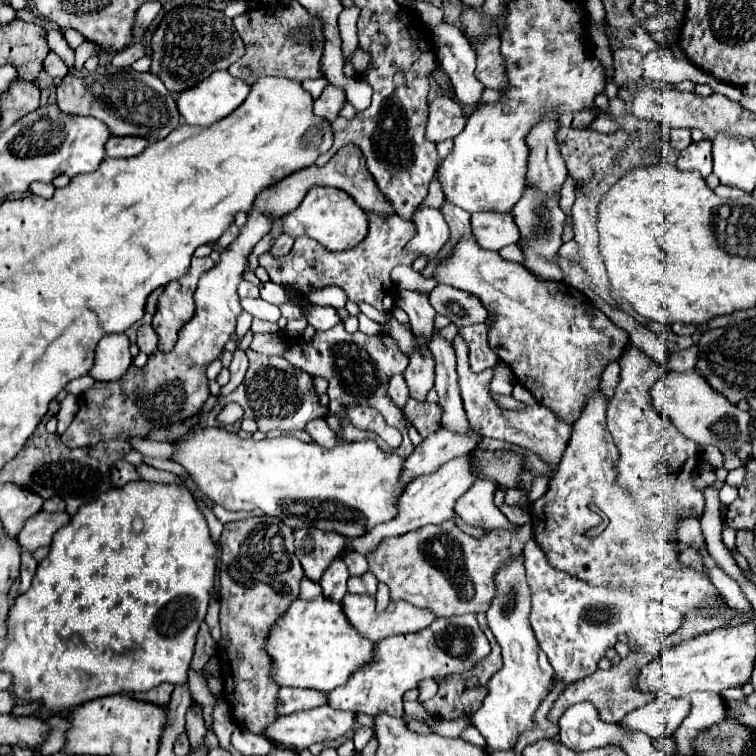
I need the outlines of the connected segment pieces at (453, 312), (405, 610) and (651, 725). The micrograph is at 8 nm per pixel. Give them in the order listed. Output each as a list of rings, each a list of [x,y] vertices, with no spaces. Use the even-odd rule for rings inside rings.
[[[437,284],[429,296],[437,314],[447,316],[457,326],[471,326],[487,320],[485,306],[473,294],[465,294],[453,286]]]
[[[345,594],[341,606],[343,606],[343,614],[351,622],[351,626],[371,642],[379,642],[381,638],[387,638],[393,634],[409,634],[409,632],[423,630],[425,626],[429,626],[435,620],[435,616],[429,614],[429,610],[421,610],[409,602],[391,602],[385,612],[377,612],[375,598],[369,598],[367,594]]]
[[[655,698],[653,702],[625,714],[625,718],[619,724],[645,732],[649,738],[671,736],[687,712],[687,698]]]

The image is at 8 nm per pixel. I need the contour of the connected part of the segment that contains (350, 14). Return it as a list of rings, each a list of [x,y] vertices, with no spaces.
[[[345,8],[339,14],[339,30],[341,30],[341,40],[343,40],[343,56],[345,56],[345,76],[355,78],[357,72],[353,66],[349,66],[349,54],[359,46],[357,42],[357,18],[359,18],[359,8]]]

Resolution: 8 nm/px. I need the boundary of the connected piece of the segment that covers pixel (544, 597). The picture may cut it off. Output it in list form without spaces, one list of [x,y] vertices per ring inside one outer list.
[[[529,540],[523,552],[529,586],[533,590],[531,626],[541,650],[553,666],[553,680],[549,686],[549,692],[553,692],[557,682],[571,684],[593,674],[599,658],[605,656],[607,648],[615,646],[617,634],[623,634],[621,616],[627,590],[621,586],[591,586],[563,570],[553,568],[535,540]]]

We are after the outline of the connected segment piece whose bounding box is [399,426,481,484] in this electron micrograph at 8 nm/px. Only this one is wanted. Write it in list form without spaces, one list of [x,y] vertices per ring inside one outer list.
[[[441,426],[441,430],[437,434],[431,434],[429,438],[425,438],[413,450],[413,454],[405,460],[401,478],[399,478],[401,484],[409,484],[411,480],[415,480],[419,476],[433,474],[445,462],[471,452],[479,444],[479,440],[481,440],[481,436],[473,428],[469,434],[465,434],[465,438],[461,438],[461,434],[453,434],[453,432],[445,430],[445,426]]]

